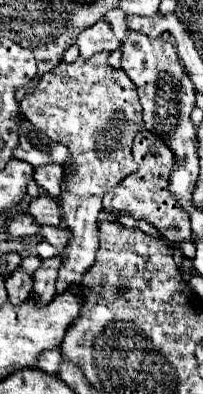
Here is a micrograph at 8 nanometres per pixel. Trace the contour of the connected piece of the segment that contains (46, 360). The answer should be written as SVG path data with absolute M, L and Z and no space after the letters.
M59 349L41 353L39 363L37 363L37 367L39 367L41 371L45 371L45 373L53 373L53 375L59 371L59 365L61 365L61 351L59 351Z

